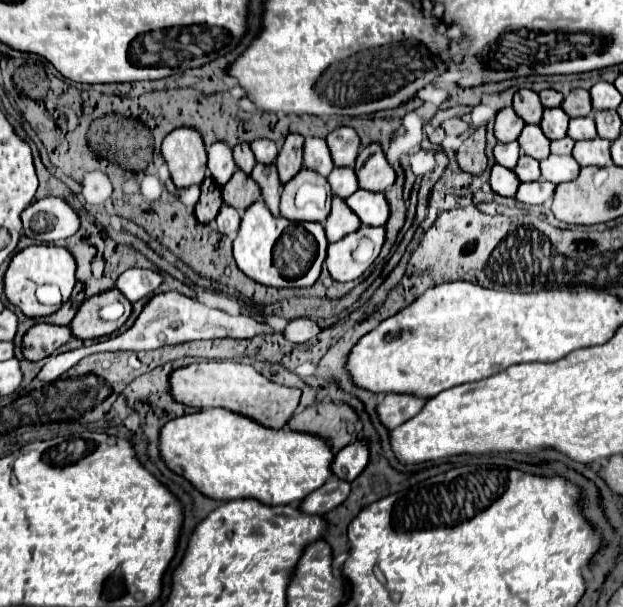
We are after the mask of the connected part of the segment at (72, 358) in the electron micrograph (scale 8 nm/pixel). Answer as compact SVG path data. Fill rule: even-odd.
M161 292L155 294L149 304L145 304L141 316L135 320L135 324L111 338L111 340L103 340L103 342L95 342L91 346L83 346L65 354L53 354L49 358L49 362L41 368L41 372L37 374L39 380L43 382L53 382L57 380L65 370L73 368L79 360L83 360L89 354L97 354L97 352L141 352L141 350L155 350L161 346L175 346L175 344L183 344L183 342L191 342L191 340L215 340L215 338L253 338L254 334L261 334L261 332L271 332L271 328L267 324L259 324L254 322L254 318L250 315L237 314L231 316L223 310L217 308L209 308L201 302L197 302L195 298L187 298L179 292Z

